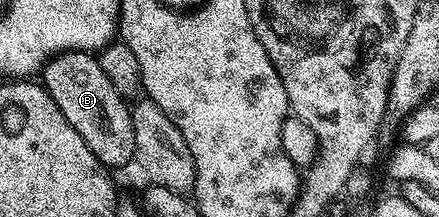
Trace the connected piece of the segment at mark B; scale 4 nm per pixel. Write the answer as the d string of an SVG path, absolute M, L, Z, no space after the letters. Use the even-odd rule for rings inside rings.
M66 51L55 55L41 72L41 86L53 97L57 109L65 113L65 121L81 133L81 141L108 169L123 167L135 157L133 121L128 100L122 99L113 89L113 81L105 77L98 58L86 51Z

